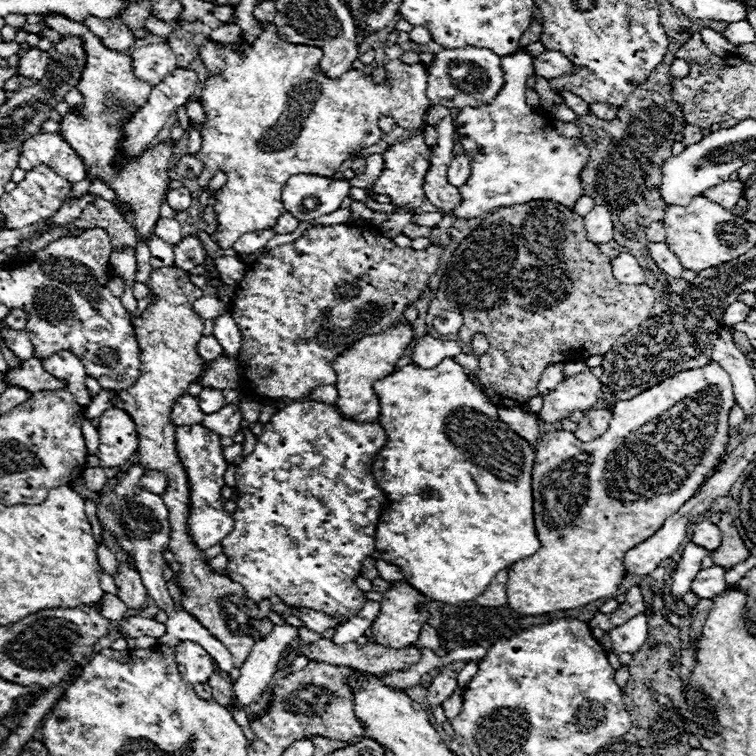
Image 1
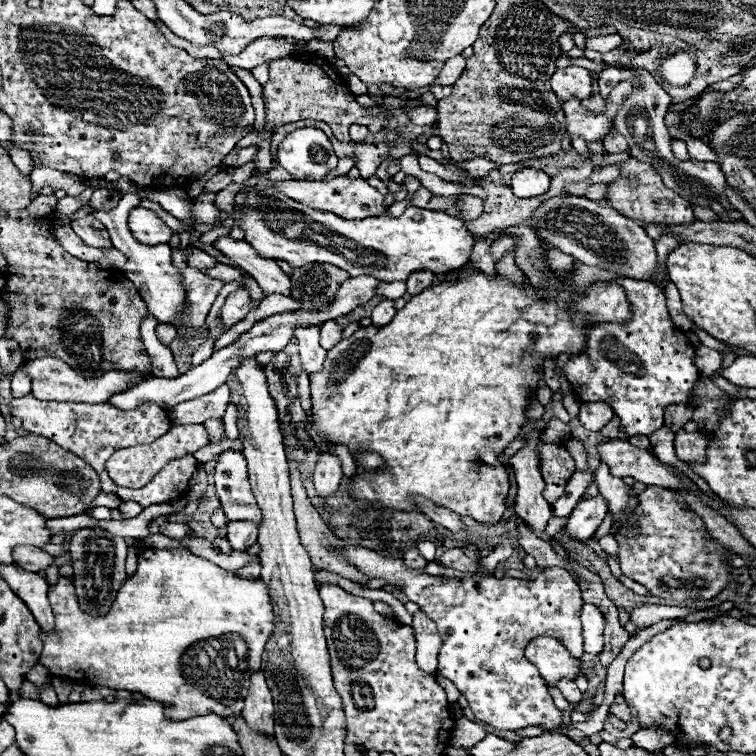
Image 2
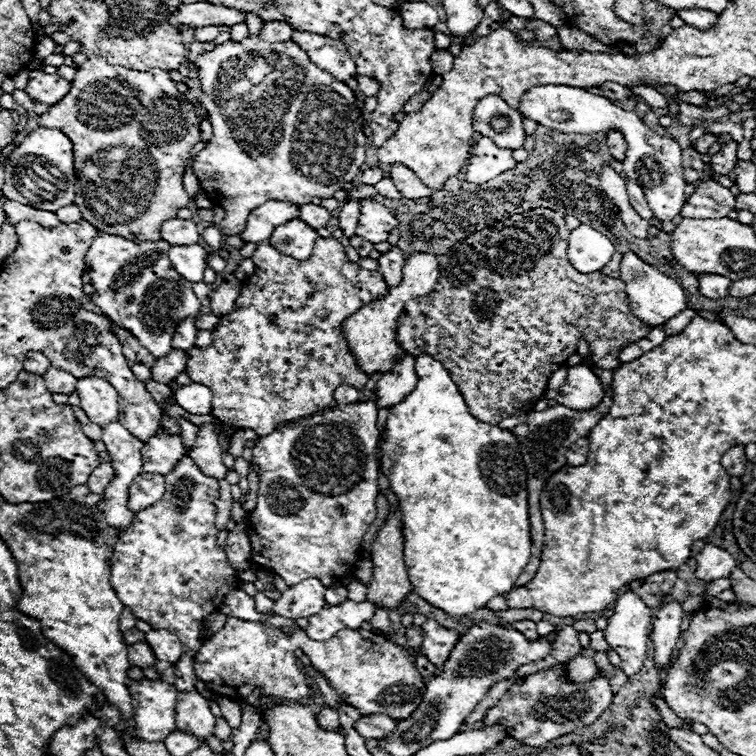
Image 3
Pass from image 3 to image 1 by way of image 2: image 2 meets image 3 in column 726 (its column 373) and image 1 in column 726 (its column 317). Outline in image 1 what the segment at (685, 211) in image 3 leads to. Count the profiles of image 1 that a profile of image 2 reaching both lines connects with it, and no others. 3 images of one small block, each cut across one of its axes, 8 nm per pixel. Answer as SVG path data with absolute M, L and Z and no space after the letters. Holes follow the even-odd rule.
M726 180L726 184L718 184L710 190L706 190L704 196L722 204L722 208L732 210L738 204L738 200L742 198L742 192L744 192L744 184L740 180Z

